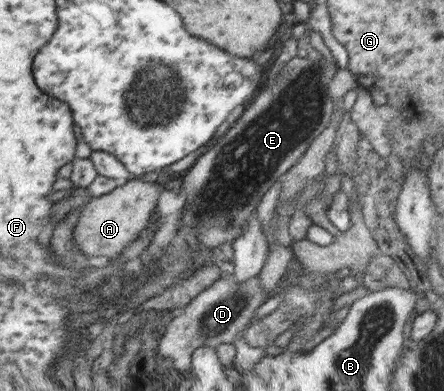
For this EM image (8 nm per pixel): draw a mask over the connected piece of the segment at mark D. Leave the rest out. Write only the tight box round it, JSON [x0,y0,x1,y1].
[158,275,268,375]

